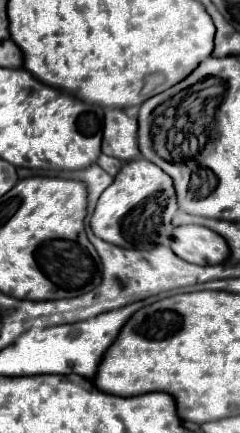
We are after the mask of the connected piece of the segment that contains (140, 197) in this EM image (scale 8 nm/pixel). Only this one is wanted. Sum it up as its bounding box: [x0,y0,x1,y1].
[91,159,175,249]

